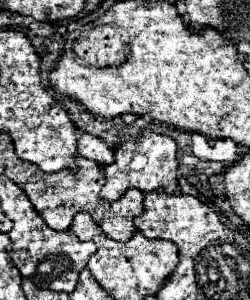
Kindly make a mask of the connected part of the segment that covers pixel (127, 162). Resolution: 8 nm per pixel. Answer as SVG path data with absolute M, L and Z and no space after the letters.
M143 131L137 141L125 141L115 149L115 163L103 167L105 185L101 189L101 197L105 201L119 201L127 189L135 187L143 193L149 191L165 191L175 193L177 189L177 143L171 137L157 135L153 131Z

